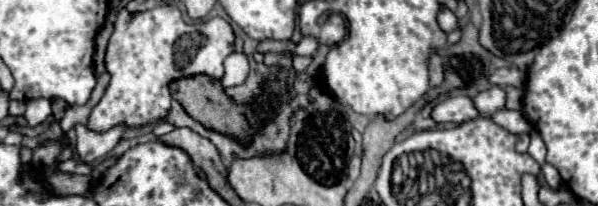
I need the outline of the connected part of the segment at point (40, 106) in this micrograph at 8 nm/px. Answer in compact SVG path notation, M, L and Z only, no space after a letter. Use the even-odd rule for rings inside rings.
M33 99L33 101L27 101L25 105L27 105L25 119L29 125L39 125L51 115L51 101L49 99Z

